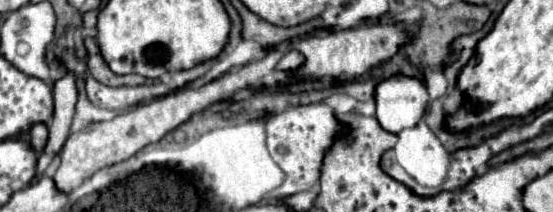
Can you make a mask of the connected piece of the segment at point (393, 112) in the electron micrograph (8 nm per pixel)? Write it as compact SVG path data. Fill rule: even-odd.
M393 75L375 89L377 121L389 133L401 133L421 121L429 103L429 93L421 79Z

